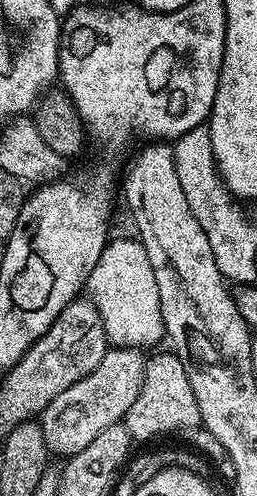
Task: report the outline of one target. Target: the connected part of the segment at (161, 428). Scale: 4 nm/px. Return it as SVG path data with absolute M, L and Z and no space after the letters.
M167 350L147 359L140 394L136 394L136 400L128 406L124 423L134 442L154 440L165 432L186 432L201 425L200 406L196 406L196 394L192 394L192 382L188 382L186 363L173 351Z

